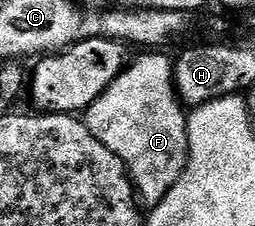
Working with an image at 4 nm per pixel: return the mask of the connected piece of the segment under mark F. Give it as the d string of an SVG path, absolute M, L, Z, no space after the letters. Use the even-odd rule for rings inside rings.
M144 53L141 59L133 58L123 73L108 86L106 93L95 99L82 115L90 133L94 133L94 137L98 137L110 153L123 161L128 176L132 178L132 186L136 188L137 200L148 209L164 200L188 164L188 115L180 96L176 94L173 60L160 54L164 53Z

